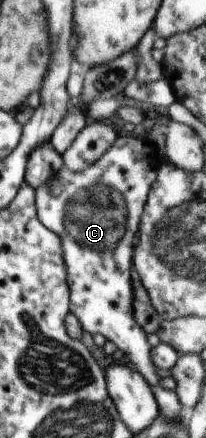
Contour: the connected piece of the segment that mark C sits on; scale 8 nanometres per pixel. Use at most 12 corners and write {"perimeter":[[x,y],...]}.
{"perimeter":[[118,136],[36,190],[62,239],[71,314],[182,418],[132,308],[132,241],[165,162]]}

